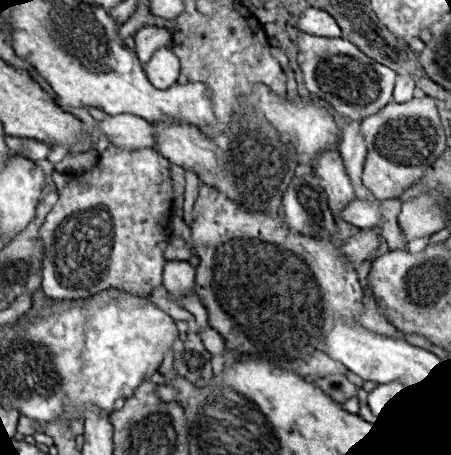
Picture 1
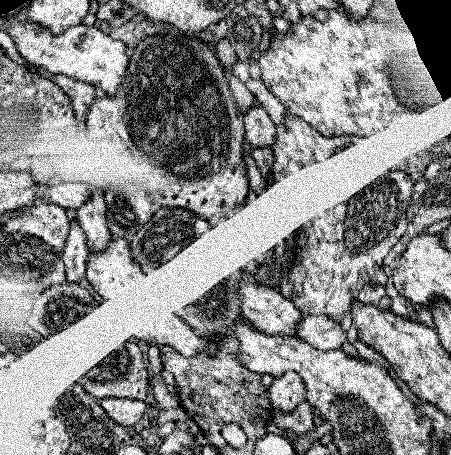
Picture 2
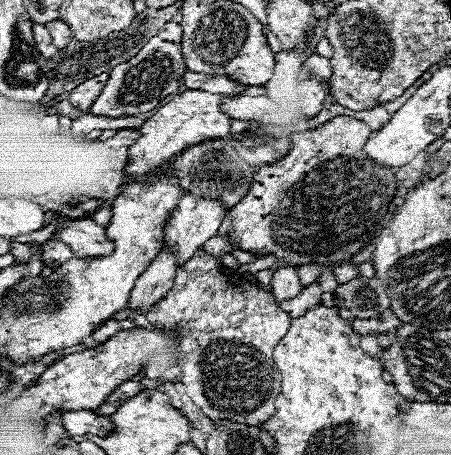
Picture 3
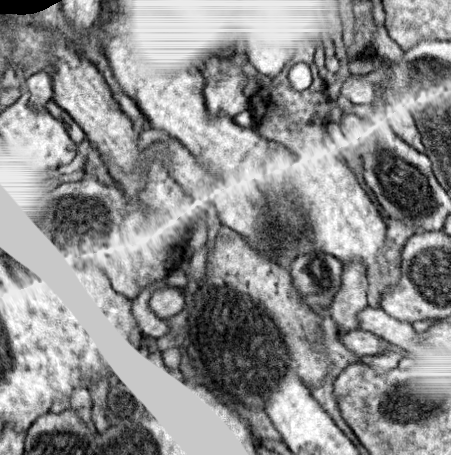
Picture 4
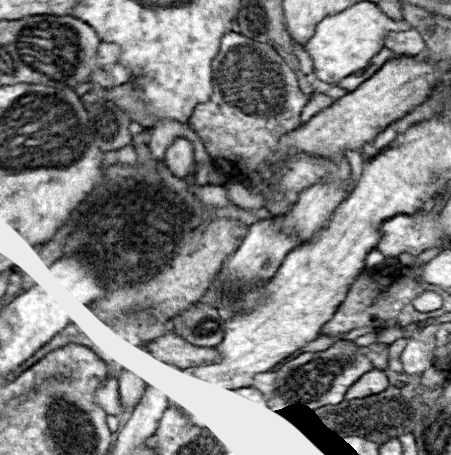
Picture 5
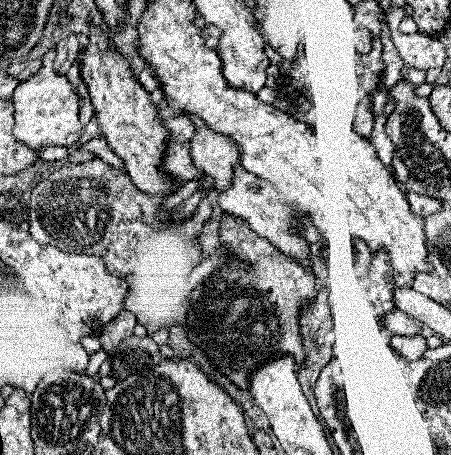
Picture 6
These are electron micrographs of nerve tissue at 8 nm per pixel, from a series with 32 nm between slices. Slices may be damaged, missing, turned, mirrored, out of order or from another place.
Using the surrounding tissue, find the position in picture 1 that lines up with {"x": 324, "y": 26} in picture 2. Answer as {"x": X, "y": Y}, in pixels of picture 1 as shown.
{"x": 116, "y": 393}

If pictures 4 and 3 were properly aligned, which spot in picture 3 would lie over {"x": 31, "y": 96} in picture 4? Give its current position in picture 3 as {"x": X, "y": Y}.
{"x": 91, "y": 431}

